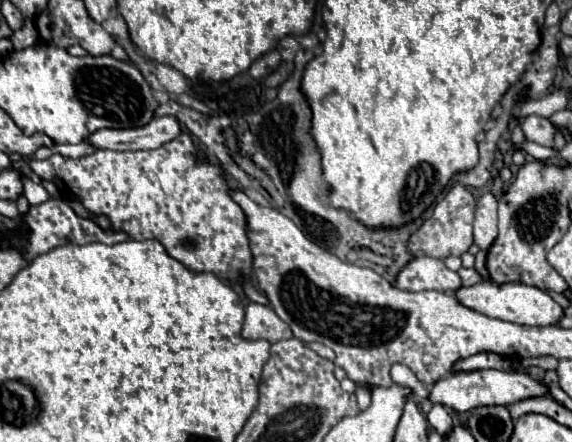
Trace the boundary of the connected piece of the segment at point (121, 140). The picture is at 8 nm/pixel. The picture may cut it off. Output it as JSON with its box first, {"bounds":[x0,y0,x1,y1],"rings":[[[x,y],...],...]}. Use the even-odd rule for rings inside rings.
{"bounds":[85,117,181,151],"rings":[[[153,117],[143,127],[129,129],[99,129],[91,133],[85,143],[95,149],[113,151],[137,151],[137,149],[157,149],[181,133],[179,121],[175,117]]]}

